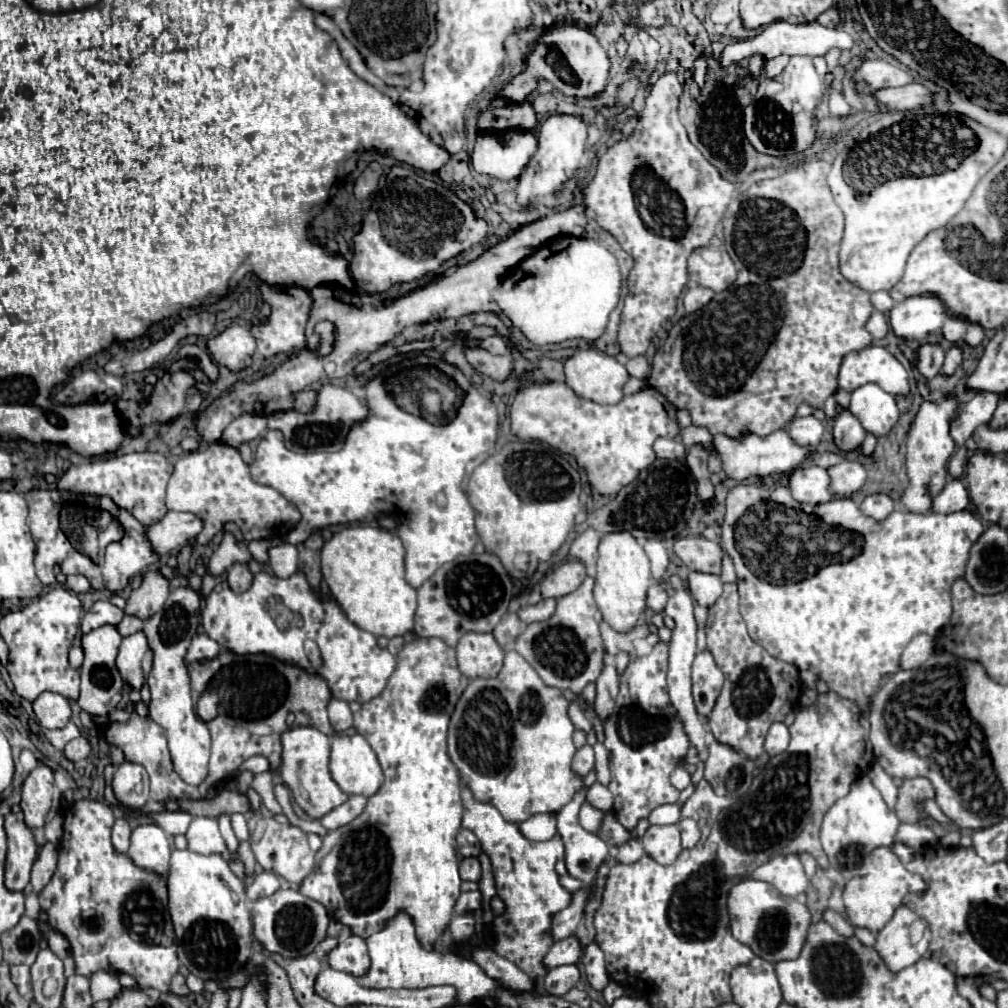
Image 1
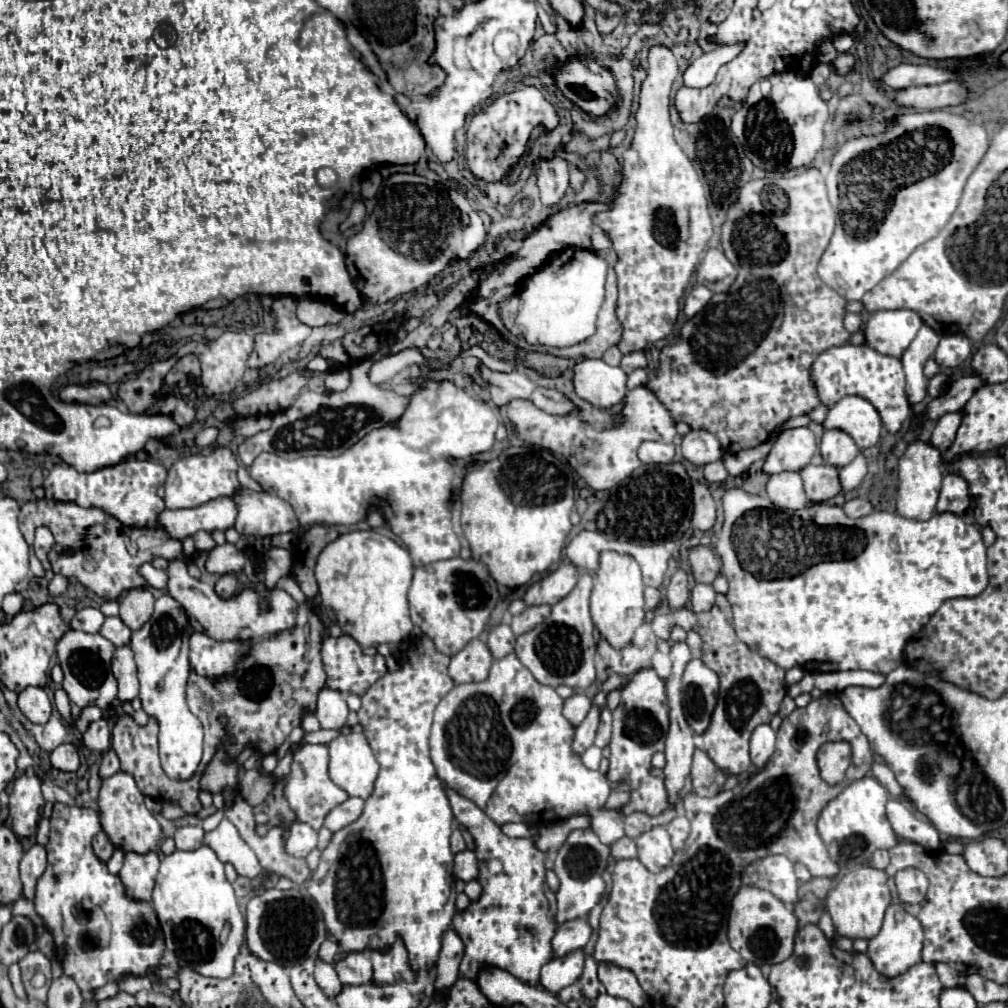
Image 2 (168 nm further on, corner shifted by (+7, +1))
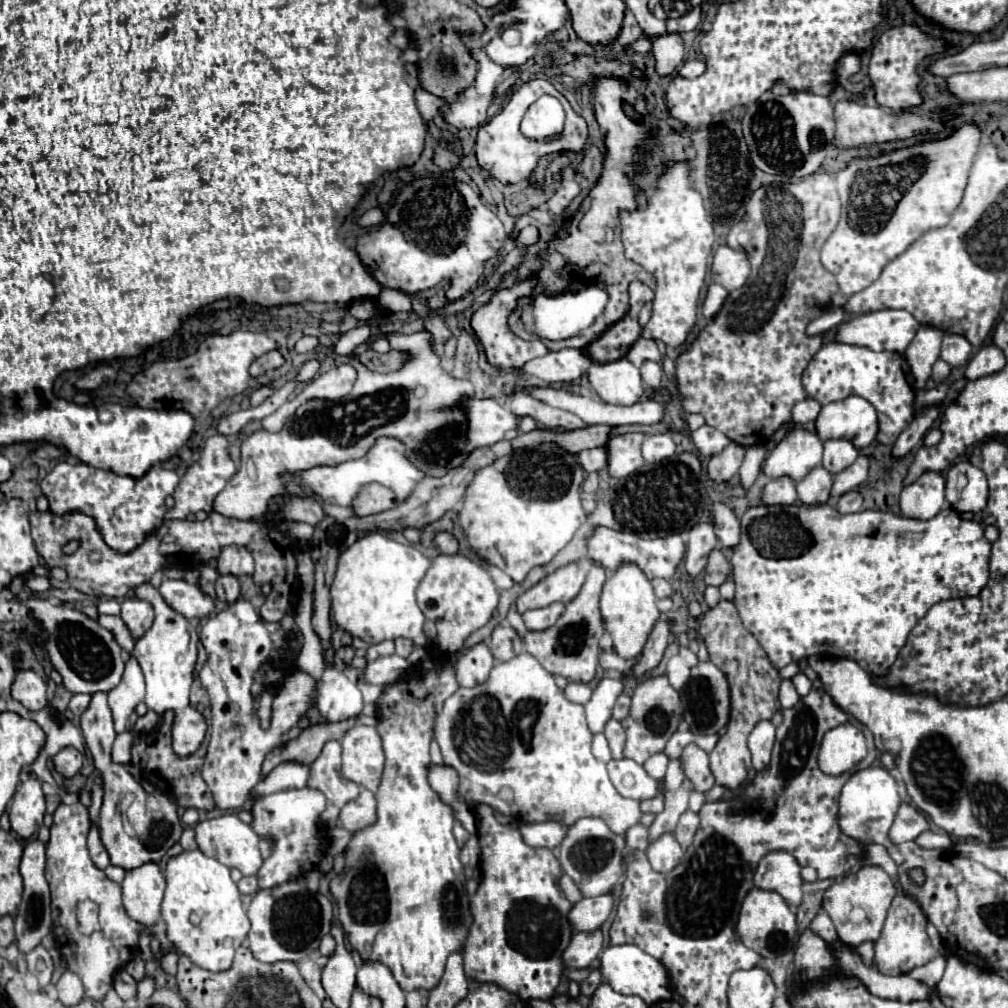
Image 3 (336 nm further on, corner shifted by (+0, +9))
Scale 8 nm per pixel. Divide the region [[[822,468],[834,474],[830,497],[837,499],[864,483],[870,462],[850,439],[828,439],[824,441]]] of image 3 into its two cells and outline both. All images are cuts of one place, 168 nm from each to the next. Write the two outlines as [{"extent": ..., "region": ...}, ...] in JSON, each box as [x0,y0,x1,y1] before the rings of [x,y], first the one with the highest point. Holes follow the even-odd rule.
[{"extent":[822,439,860,475],"region":[[[828,439],[824,441],[822,468],[835,475],[851,466],[860,453],[850,439]]]},{"extent":[830,452,869,499],"region":[[[861,452],[851,466],[833,475],[833,487],[831,488],[830,497],[837,499],[847,492],[857,490],[859,485],[866,480],[869,468],[868,457]]]}]

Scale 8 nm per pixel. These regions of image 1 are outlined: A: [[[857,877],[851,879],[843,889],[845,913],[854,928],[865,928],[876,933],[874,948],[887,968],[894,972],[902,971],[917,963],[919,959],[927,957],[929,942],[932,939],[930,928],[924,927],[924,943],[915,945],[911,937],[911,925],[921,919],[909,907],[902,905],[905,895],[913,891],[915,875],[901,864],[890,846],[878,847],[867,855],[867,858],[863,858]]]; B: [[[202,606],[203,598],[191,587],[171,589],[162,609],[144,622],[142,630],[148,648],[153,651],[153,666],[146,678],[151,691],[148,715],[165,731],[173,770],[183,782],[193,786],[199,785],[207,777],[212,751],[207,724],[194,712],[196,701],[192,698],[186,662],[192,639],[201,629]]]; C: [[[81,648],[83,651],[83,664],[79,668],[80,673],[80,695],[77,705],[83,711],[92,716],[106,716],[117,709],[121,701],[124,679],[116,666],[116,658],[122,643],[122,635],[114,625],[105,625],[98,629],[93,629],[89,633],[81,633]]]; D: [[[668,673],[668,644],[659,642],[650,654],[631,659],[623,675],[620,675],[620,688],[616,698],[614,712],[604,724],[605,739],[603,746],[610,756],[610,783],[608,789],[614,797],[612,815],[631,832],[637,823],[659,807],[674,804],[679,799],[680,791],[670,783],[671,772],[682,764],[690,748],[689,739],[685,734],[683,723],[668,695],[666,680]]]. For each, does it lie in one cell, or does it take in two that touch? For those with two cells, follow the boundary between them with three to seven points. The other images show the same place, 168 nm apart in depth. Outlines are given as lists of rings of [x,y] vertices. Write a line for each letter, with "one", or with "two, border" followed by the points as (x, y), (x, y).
A: two, border (901, 903), (890, 918), (877, 933)
B: one
C: one
D: one

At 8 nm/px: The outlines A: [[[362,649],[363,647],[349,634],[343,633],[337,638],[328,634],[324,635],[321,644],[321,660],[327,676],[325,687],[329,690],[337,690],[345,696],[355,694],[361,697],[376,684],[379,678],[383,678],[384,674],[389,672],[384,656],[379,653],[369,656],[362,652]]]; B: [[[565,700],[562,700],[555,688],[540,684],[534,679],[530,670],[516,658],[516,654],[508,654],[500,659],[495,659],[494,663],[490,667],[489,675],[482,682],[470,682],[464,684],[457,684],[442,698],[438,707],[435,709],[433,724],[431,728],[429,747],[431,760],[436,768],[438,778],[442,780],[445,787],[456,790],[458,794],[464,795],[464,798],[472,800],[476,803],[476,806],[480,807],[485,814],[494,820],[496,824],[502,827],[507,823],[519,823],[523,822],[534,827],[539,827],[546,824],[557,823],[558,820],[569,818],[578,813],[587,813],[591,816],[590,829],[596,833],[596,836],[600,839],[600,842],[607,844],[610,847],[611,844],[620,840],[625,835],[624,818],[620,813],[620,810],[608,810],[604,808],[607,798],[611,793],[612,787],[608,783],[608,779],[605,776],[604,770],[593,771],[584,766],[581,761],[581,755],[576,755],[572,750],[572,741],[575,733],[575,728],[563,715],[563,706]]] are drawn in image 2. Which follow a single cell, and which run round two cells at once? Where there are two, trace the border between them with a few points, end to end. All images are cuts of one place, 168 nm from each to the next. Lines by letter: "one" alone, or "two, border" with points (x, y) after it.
A: one
B: one

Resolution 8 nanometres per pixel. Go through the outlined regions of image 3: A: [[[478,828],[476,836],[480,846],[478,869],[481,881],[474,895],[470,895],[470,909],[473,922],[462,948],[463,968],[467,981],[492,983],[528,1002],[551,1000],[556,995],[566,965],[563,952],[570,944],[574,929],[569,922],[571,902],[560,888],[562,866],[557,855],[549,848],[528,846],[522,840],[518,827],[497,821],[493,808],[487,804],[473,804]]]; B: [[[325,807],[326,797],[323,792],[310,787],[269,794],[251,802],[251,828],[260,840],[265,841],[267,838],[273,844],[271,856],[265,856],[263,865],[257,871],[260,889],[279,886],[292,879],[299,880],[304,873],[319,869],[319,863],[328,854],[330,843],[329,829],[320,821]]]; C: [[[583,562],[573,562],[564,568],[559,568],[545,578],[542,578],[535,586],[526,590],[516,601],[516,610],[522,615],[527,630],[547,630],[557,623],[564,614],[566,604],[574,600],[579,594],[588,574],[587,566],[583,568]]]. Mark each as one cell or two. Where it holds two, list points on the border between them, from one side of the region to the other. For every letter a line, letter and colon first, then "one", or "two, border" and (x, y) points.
A: one
B: one
C: two, border (565, 605), (562, 602), (553, 602), (543, 607), (529, 609), (522, 615)

